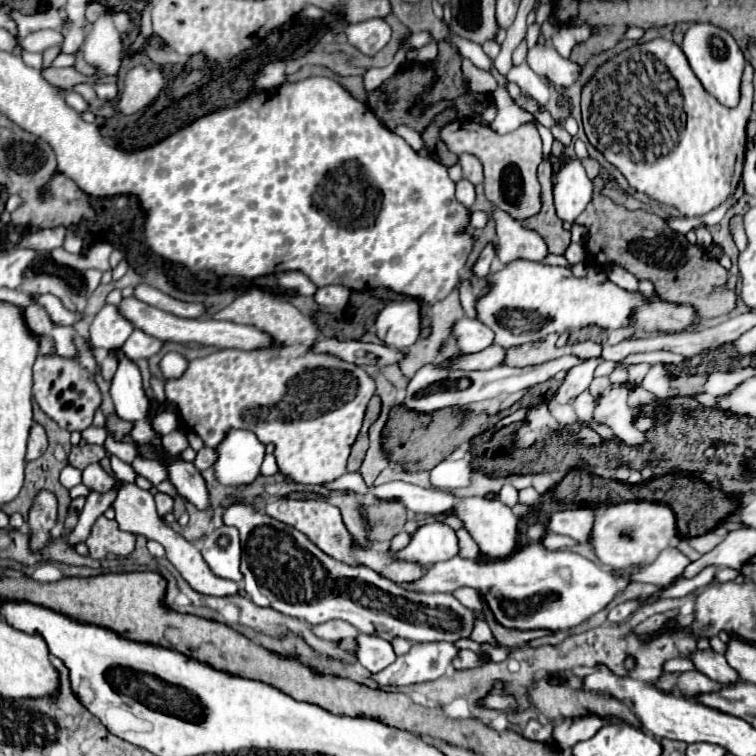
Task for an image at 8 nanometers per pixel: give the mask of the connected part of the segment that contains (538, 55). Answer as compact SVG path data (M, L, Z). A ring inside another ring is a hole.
M549 45L531 47L527 53L527 63L537 75L549 77L551 83L555 83L557 87L571 87L581 73L579 63L573 63L571 59L561 57Z

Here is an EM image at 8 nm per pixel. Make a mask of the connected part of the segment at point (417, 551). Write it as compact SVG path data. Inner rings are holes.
M425 523L421 525L407 547L395 551L395 559L401 561L415 561L423 565L431 565L437 561L451 559L459 553L459 539L449 525L443 523Z

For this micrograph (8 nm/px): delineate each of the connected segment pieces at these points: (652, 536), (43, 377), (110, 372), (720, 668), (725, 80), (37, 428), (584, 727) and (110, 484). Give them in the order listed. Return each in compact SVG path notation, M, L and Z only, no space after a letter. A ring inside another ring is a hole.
M625 501L619 505L609 505L595 509L595 527L591 545L595 547L601 563L613 569L629 569L633 565L643 567L657 559L657 555L671 545L677 533L675 513L671 507L655 501Z
M81 335L73 339L77 357L67 359L61 355L37 355L33 365L33 399L41 411L51 417L59 427L67 431L83 431L91 425L95 411L101 407L101 391L95 383L95 373L99 371L97 349Z
M105 355L101 361L101 375L105 381L111 381L115 375L115 357L113 355Z
M697 651L697 653L693 653L691 659L693 659L697 671L705 673L713 681L719 681L721 685L731 685L731 683L739 681L737 671L727 663L725 655L719 655L715 651Z
M693 23L685 33L681 49L687 55L691 69L695 71L695 75L699 77L703 87L721 105L735 107L741 97L741 77L743 77L743 69L745 69L745 59L743 59L739 45L735 43L735 39L727 31L723 31L721 27L715 27L711 23Z
M33 423L29 431L29 443L27 443L27 461L33 461L41 457L47 449L47 435L45 429L39 423Z
M587 715L587 717L575 717L575 719L563 719L559 725L553 727L553 743L559 751L567 751L571 749L575 743L589 739L591 735L595 735L595 731L599 731L599 727L607 725L611 721L601 719L597 715Z
M91 463L83 469L83 485L89 487L91 491L103 493L103 491L111 491L115 487L117 479L113 475L109 475L101 463Z

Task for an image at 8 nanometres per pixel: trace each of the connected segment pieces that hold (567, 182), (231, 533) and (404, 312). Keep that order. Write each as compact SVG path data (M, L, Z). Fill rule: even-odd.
M559 157L559 173L555 175L555 209L561 221L573 223L593 197L591 179L585 175L583 165L577 159Z
M219 527L209 533L203 541L201 555L209 569L223 579L241 581L243 575L239 571L241 563L241 545L239 545L239 531L235 527Z
M417 299L391 301L377 317L377 337L393 347L407 349L419 337L421 303Z

